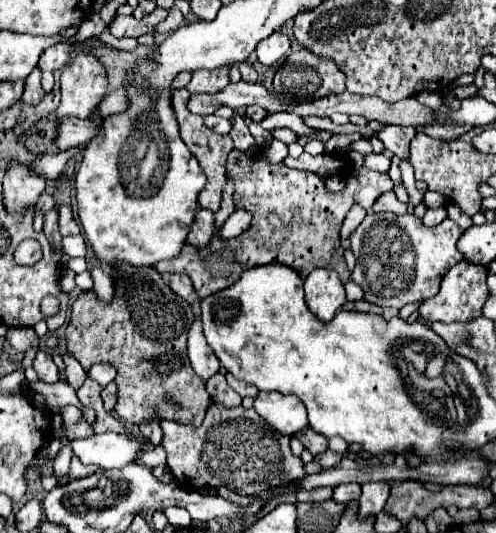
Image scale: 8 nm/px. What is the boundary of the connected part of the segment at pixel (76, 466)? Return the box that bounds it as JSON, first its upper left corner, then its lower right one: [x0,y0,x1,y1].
[70,456,98,478]

